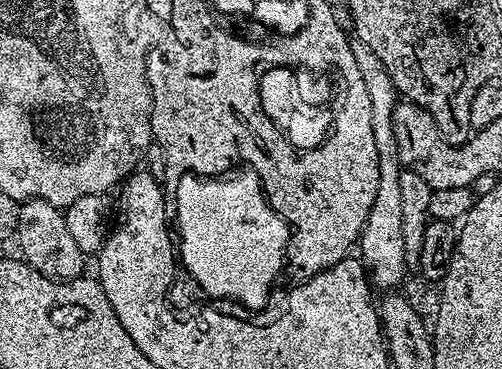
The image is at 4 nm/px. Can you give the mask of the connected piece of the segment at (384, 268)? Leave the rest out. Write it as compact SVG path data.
M352 39L354 57L358 57L358 69L362 72L362 79L366 81L366 93L370 93L370 109L374 117L374 143L380 154L380 185L374 199L374 205L370 211L370 217L366 221L364 231L360 234L358 255L368 272L369 280L373 288L388 293L404 279L408 271L410 260L406 253L406 241L402 235L402 185L400 173L402 164L398 155L398 145L394 137L394 109L398 102L398 92L390 73L374 57L374 49L366 45L361 39Z

